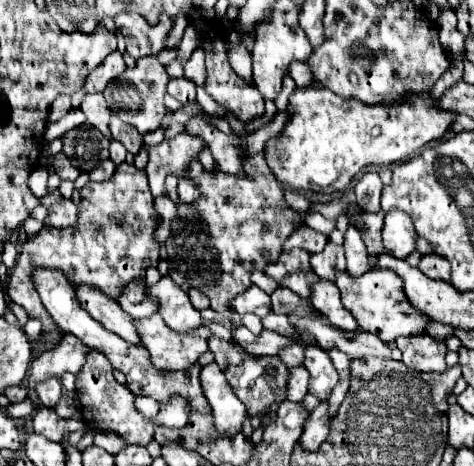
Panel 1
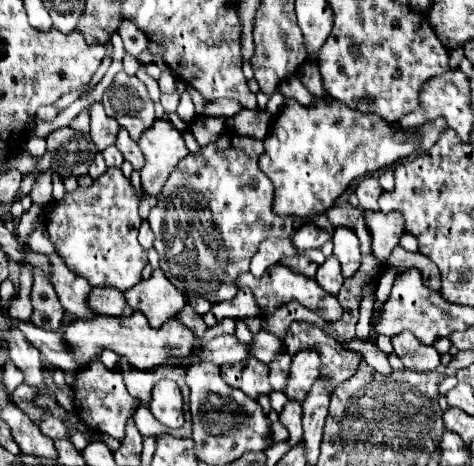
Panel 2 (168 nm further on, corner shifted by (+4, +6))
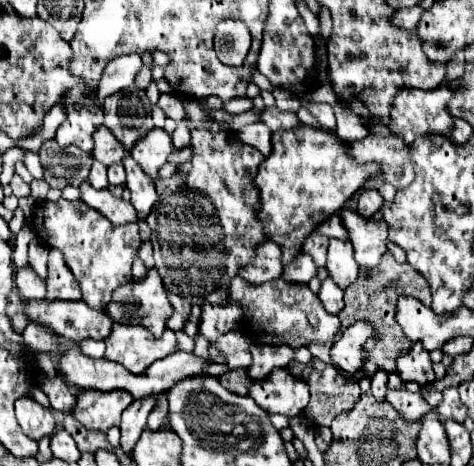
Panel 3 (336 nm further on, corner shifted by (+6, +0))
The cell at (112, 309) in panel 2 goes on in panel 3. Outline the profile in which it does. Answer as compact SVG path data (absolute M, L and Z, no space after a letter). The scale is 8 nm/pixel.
M30 300L26 306L26 316L32 322L46 324L54 328L56 334L80 342L82 338L106 338L112 330L110 316L104 310L92 310L86 302L48 302Z

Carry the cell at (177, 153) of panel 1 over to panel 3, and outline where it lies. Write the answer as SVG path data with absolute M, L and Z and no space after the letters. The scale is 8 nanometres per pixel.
M152 128L144 138L140 138L130 154L142 166L142 170L152 178L158 180L158 170L166 164L168 156L174 152L172 138L162 128Z

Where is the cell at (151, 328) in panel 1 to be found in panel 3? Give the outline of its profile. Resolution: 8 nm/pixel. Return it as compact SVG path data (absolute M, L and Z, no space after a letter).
M114 324L112 334L104 342L104 356L134 374L142 374L154 360L172 354L177 348L175 332L168 328L160 338L154 338L150 332L144 332L144 326L122 324Z

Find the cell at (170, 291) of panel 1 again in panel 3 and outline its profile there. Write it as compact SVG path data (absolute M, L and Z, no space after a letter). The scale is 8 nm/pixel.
M156 268L148 270L144 282L130 282L130 284L122 284L114 290L110 304L106 306L106 314L110 314L110 318L114 322L122 322L122 324L144 324L156 338L162 336L164 328L166 328L166 320L172 316L174 308L168 300L166 288L162 284L162 278L158 274Z

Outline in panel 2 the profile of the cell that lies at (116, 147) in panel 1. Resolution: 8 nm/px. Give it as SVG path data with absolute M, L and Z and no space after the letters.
M116 146L106 148L106 150L102 152L102 156L104 156L104 160L106 160L106 166L108 166L108 168L120 168L120 166L122 166L122 162L124 162L124 158L120 156L120 150L118 150Z

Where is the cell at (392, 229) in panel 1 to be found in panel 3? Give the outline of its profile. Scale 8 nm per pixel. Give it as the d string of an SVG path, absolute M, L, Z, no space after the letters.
M354 210L342 212L342 222L348 230L350 242L354 246L354 258L360 266L378 266L380 258L388 252L388 226L384 220L372 222L358 216Z

